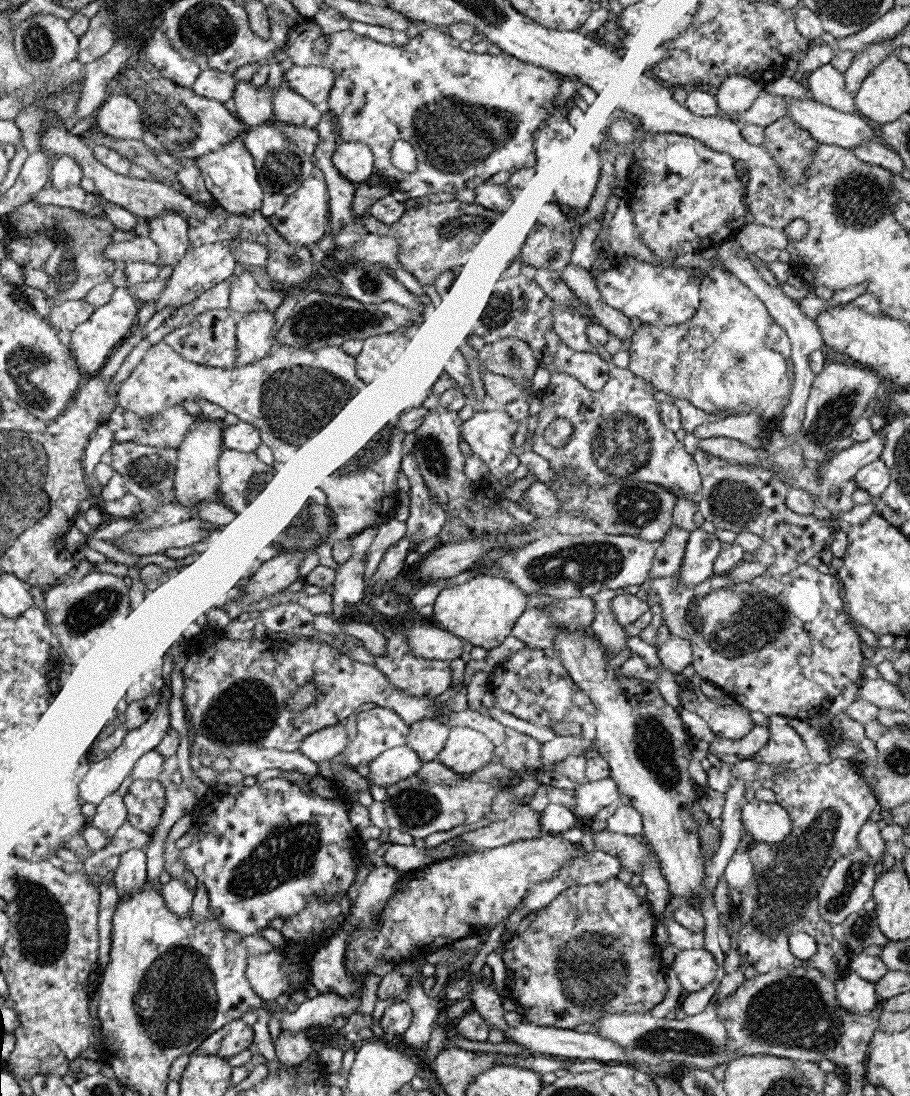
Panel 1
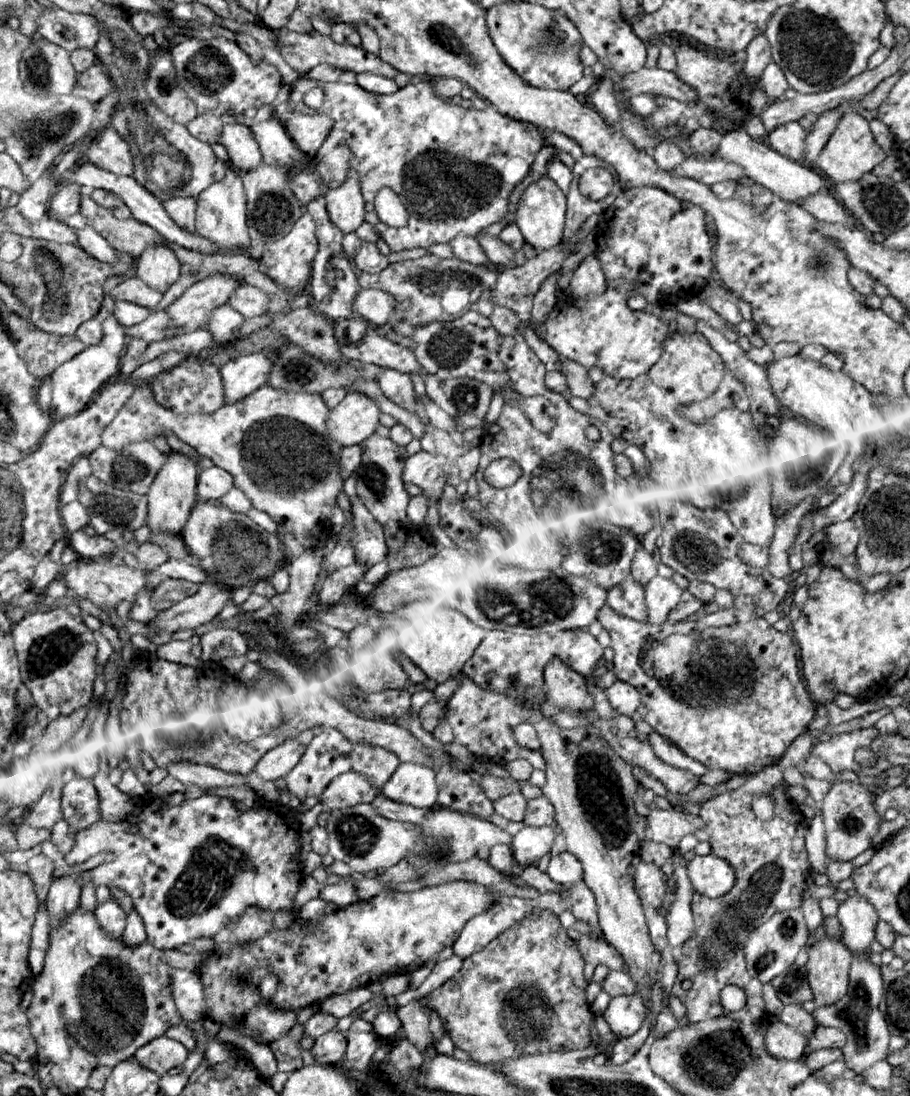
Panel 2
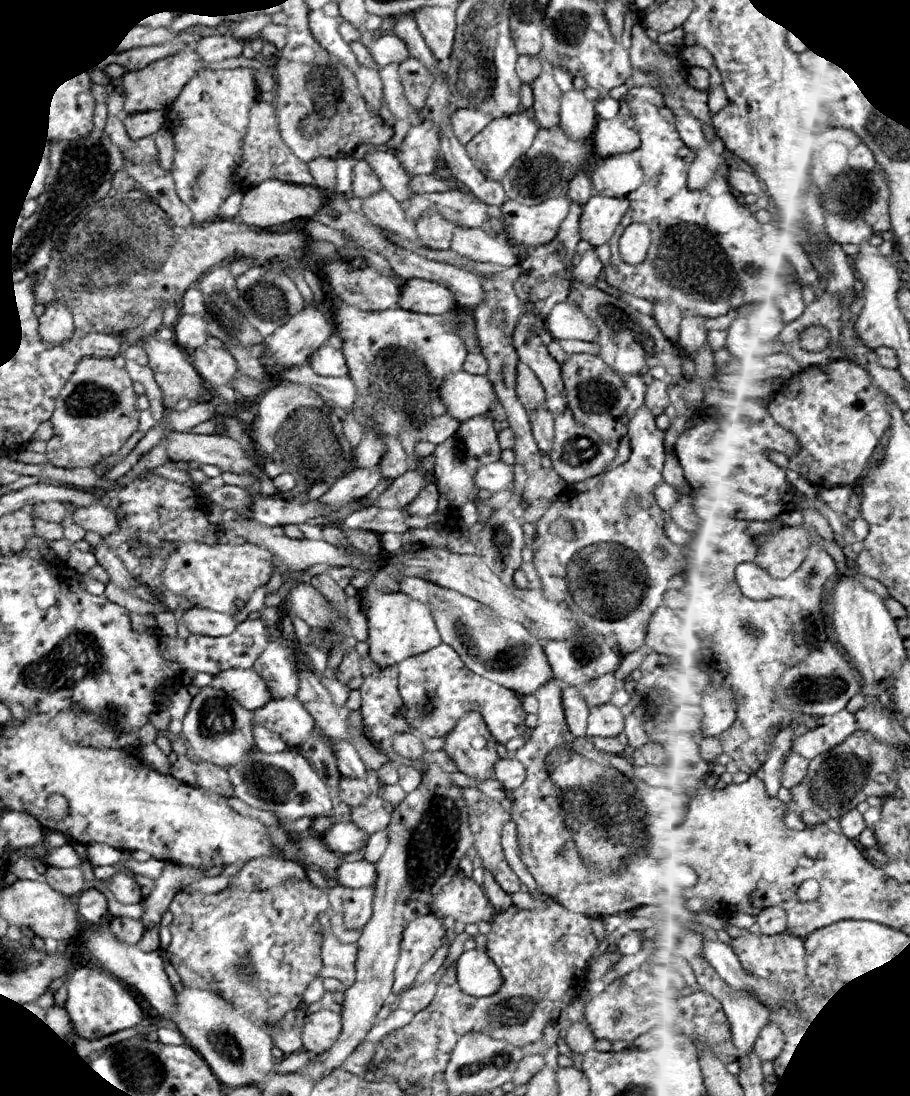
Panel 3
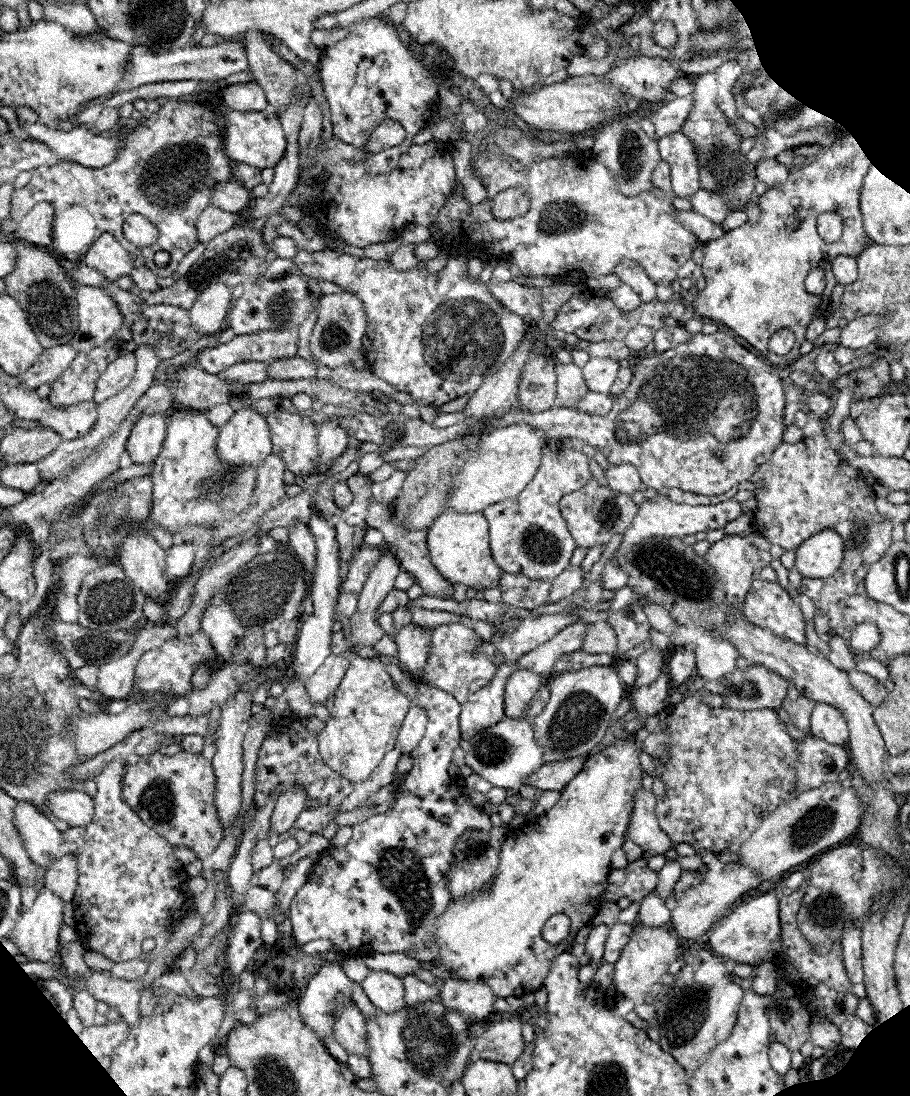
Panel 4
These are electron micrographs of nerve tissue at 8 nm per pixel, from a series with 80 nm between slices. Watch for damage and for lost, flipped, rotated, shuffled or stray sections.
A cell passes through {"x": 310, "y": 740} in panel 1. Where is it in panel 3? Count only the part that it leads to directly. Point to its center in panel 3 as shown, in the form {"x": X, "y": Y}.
{"x": 213, "y": 624}

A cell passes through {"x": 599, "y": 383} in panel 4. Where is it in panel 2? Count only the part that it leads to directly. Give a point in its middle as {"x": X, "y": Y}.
{"x": 661, "y": 596}

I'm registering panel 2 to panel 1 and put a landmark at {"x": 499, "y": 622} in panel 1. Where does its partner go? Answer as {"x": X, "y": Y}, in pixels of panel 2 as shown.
{"x": 452, "y": 653}

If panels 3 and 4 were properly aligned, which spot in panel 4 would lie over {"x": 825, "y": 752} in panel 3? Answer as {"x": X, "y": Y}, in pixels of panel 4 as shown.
{"x": 695, "y": 174}

